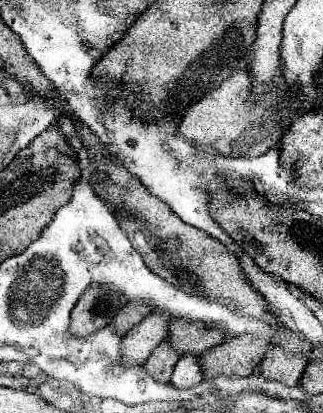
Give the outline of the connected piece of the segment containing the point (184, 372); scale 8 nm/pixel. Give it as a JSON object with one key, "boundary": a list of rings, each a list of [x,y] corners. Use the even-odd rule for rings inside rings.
{"boundary":[[[186,353],[180,357],[180,361],[176,363],[174,367],[174,373],[172,373],[172,385],[176,387],[194,387],[196,383],[200,383],[204,377],[202,369],[200,369],[200,361],[198,361],[198,355],[192,355],[192,353]]]}

